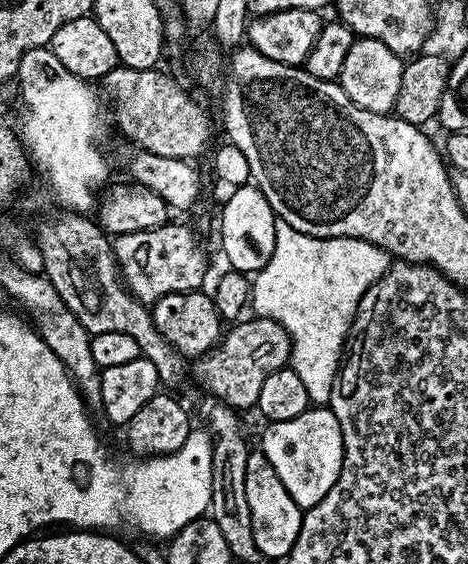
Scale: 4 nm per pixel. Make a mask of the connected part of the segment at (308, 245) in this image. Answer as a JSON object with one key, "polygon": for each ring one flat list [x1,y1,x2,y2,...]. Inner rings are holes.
{"polygon":[[276,219,276,246,268,266,256,273,252,280,252,308,259,316,276,320,286,328,290,336,289,367,300,374,304,390,308,390,311,405,329,405,334,379,338,376,338,366,346,346,346,336,358,309,360,298,379,278,385,274,392,263,385,248,372,242,341,236,340,238,316,238,300,234,288,226,288,222]]}

